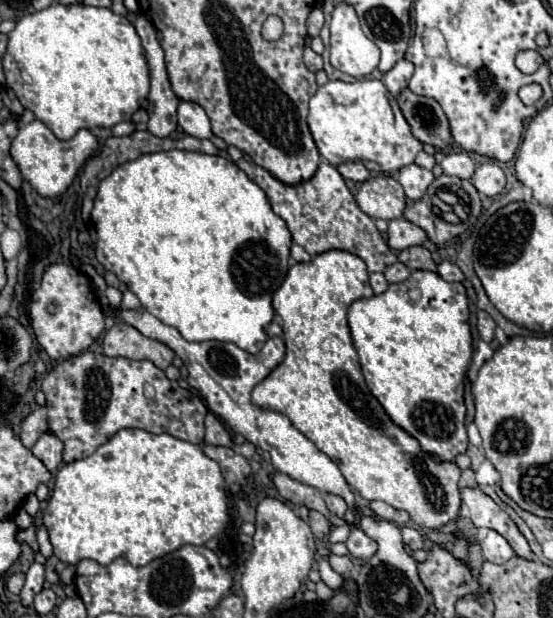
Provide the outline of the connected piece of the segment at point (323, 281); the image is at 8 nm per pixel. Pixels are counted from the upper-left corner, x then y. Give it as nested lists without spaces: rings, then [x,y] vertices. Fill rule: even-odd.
[[[331,249],[309,263],[297,263],[287,271],[285,281],[273,295],[274,321],[283,329],[285,339],[285,359],[253,389],[253,403],[279,411],[291,419],[291,423],[317,445],[333,463],[339,465],[345,481],[361,493],[363,499],[373,501],[381,499],[397,509],[403,509],[411,515],[411,519],[421,527],[441,527],[459,517],[459,467],[453,463],[435,463],[429,455],[425,455],[411,435],[405,435],[401,427],[397,427],[383,411],[379,401],[369,393],[359,357],[351,341],[349,325],[347,325],[347,309],[353,301],[361,297],[371,297],[373,289],[369,285],[369,273],[365,261],[349,251]]]

